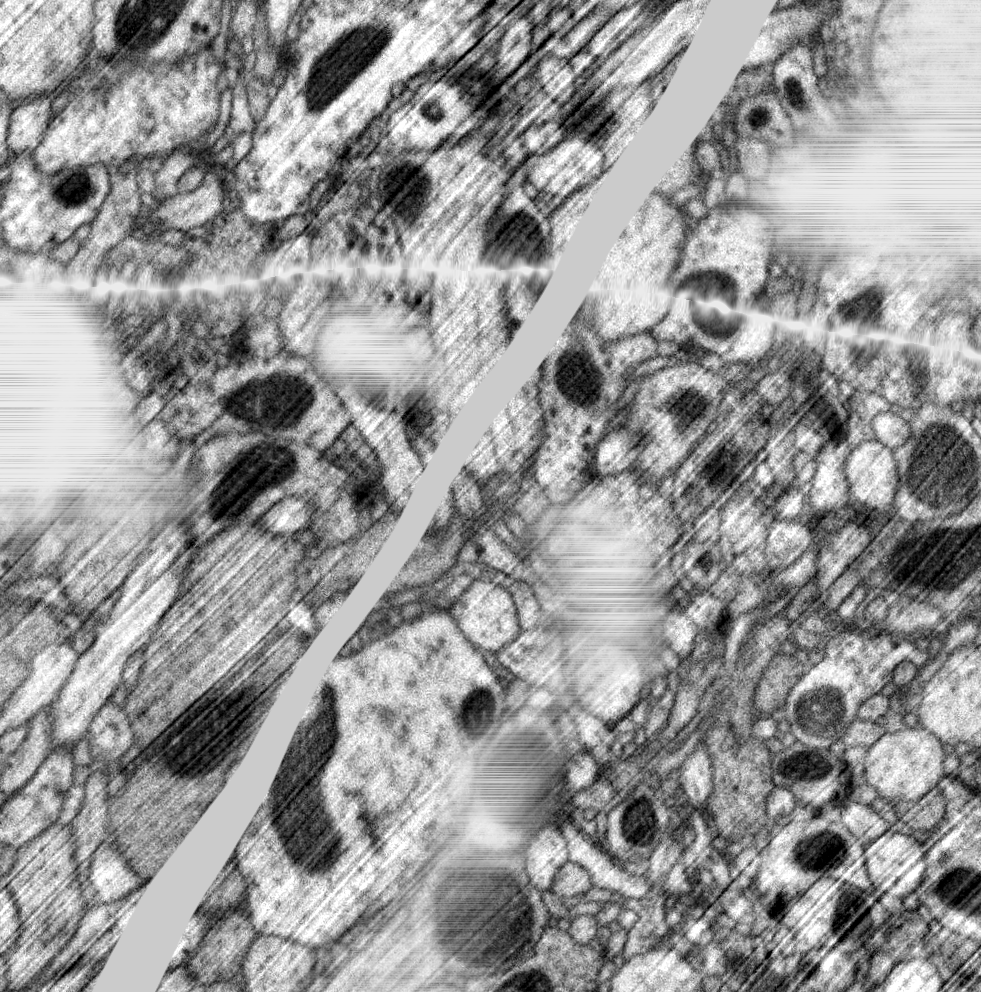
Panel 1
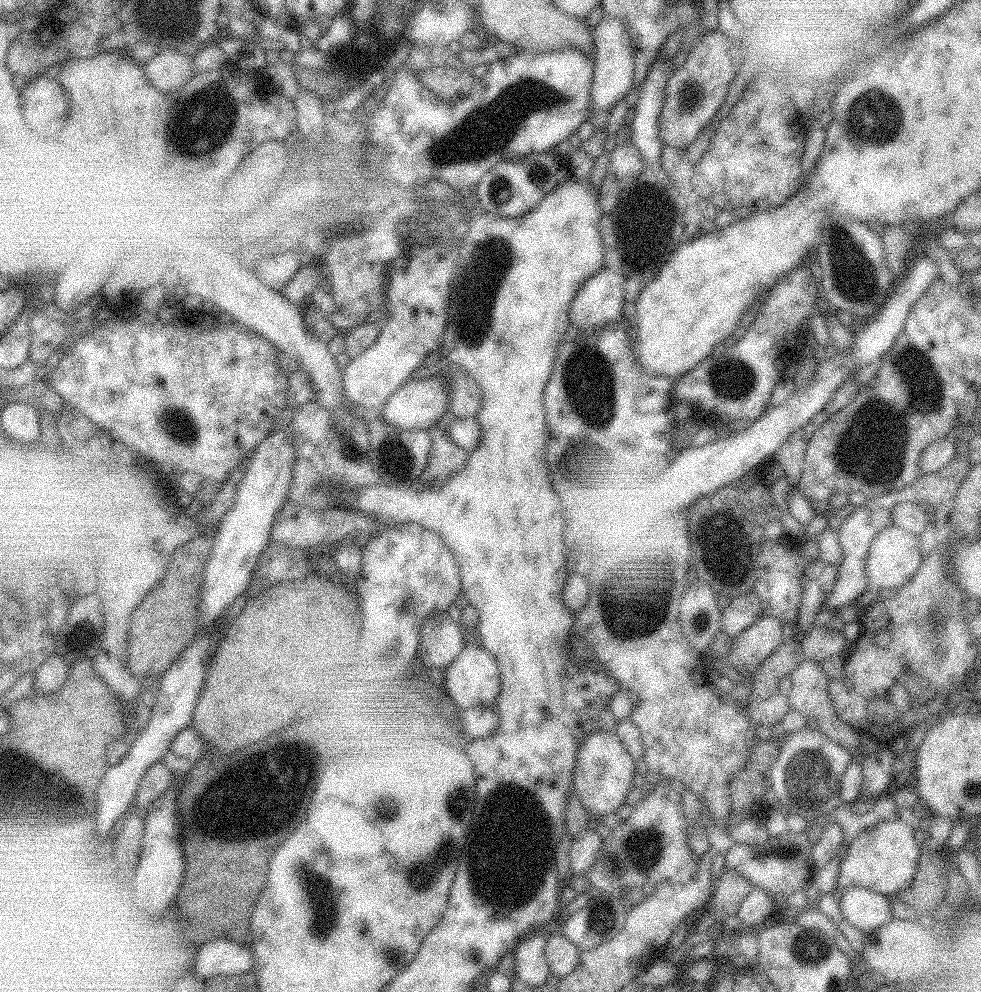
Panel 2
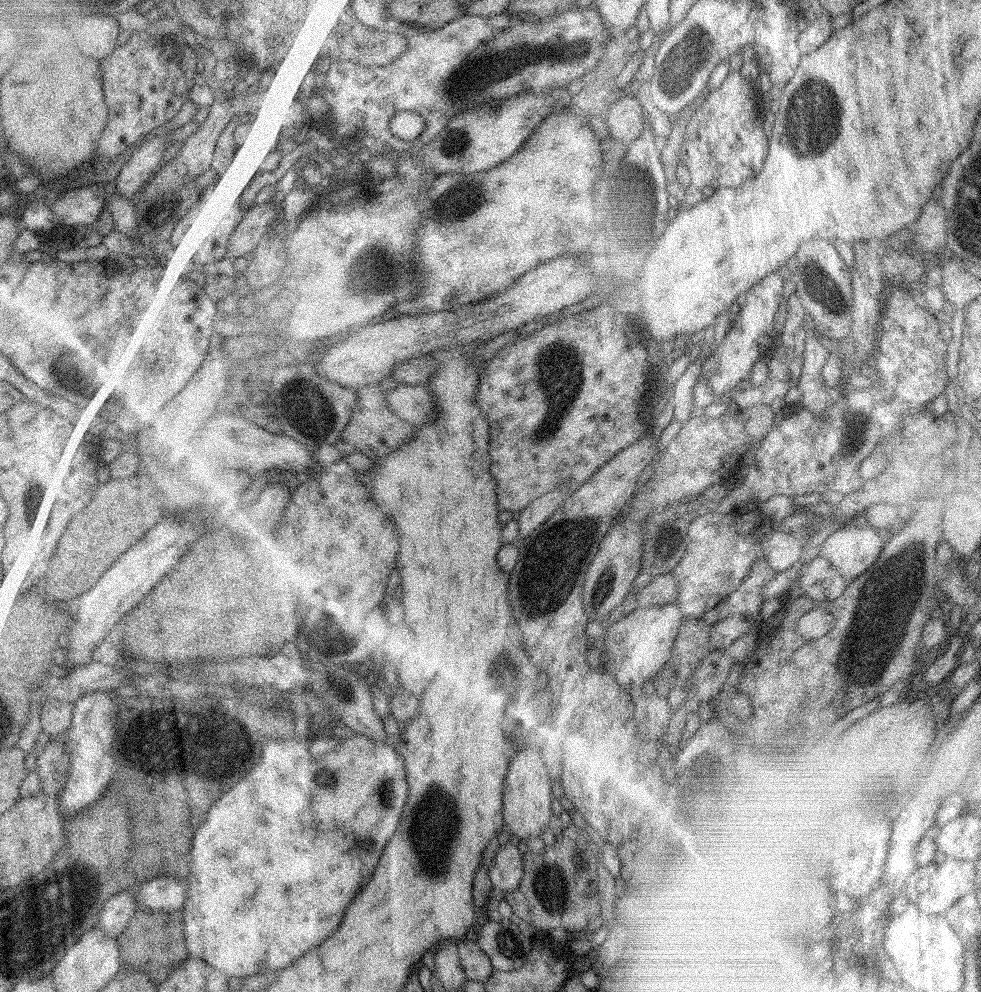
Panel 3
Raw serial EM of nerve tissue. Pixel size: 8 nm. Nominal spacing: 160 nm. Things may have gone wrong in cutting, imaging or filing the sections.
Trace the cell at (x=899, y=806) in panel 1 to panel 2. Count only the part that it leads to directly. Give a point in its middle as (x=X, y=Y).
(x=928, y=889)

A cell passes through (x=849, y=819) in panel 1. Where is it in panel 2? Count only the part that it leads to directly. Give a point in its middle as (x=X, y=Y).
(x=864, y=909)

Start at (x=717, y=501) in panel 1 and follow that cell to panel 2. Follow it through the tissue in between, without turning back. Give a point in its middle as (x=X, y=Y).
(x=725, y=531)

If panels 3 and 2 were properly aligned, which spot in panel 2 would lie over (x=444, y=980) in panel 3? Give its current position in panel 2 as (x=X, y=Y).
(x=534, y=986)

